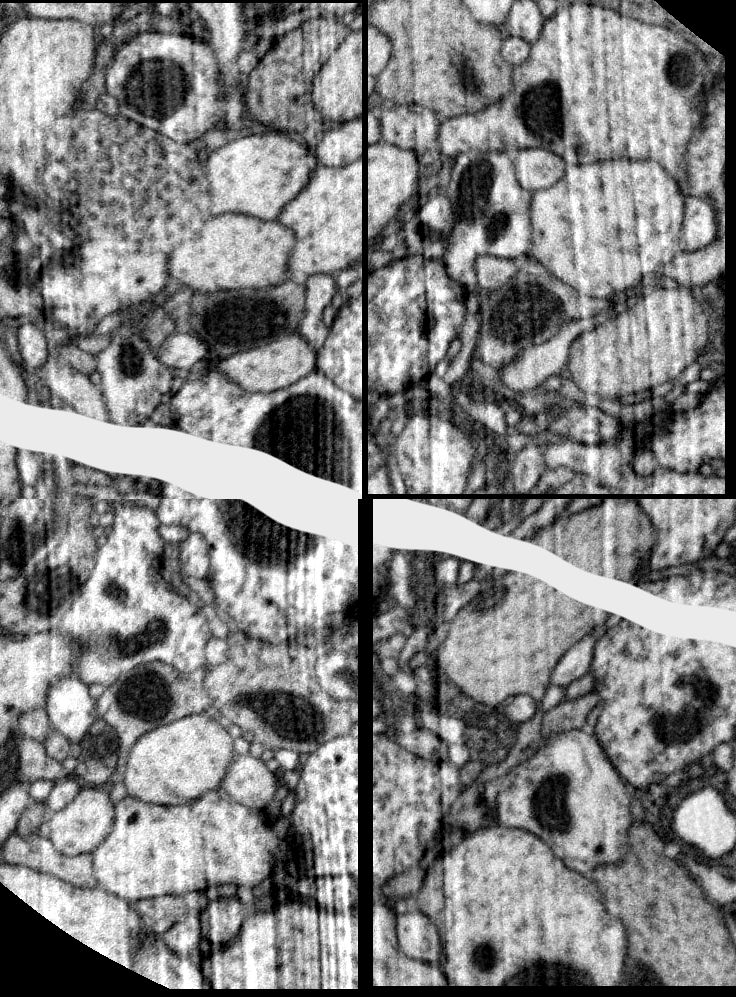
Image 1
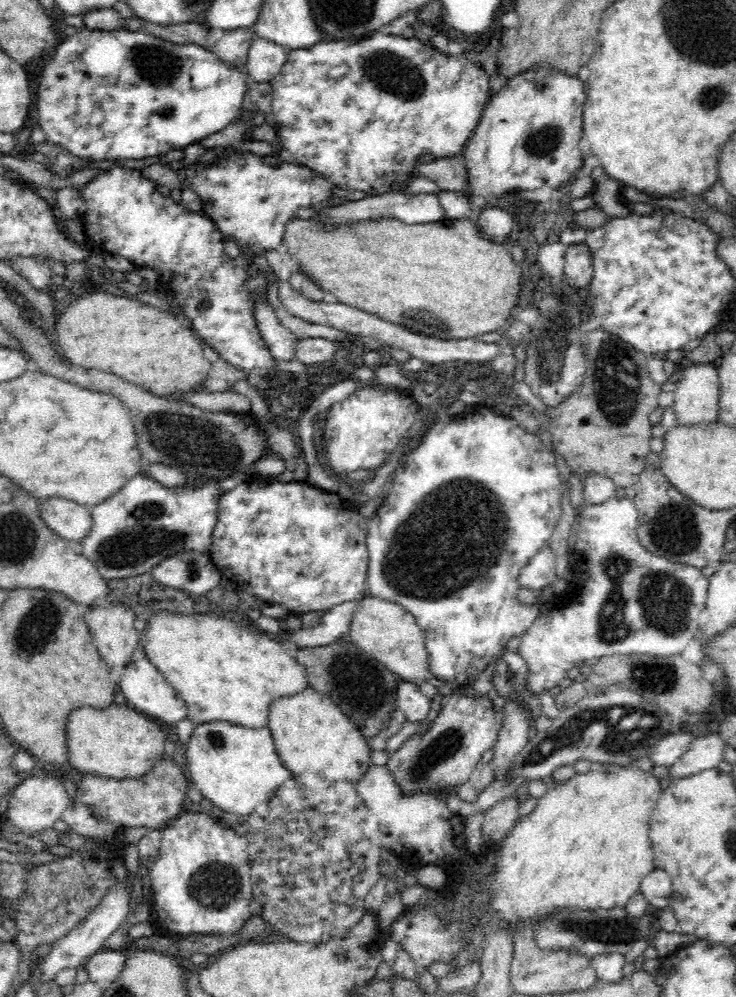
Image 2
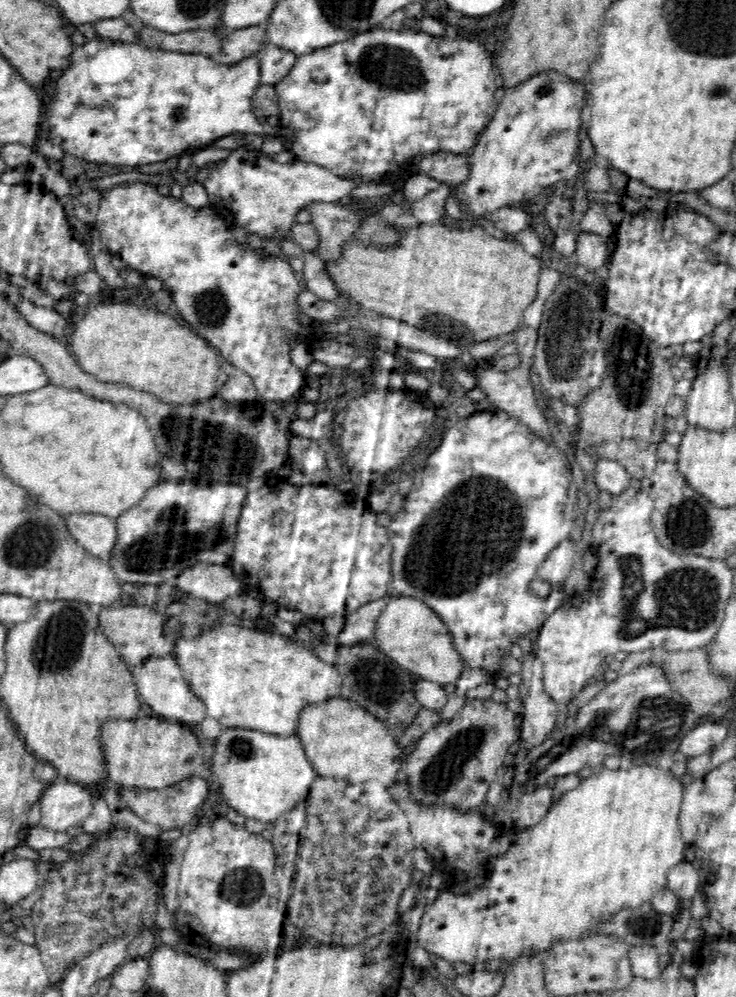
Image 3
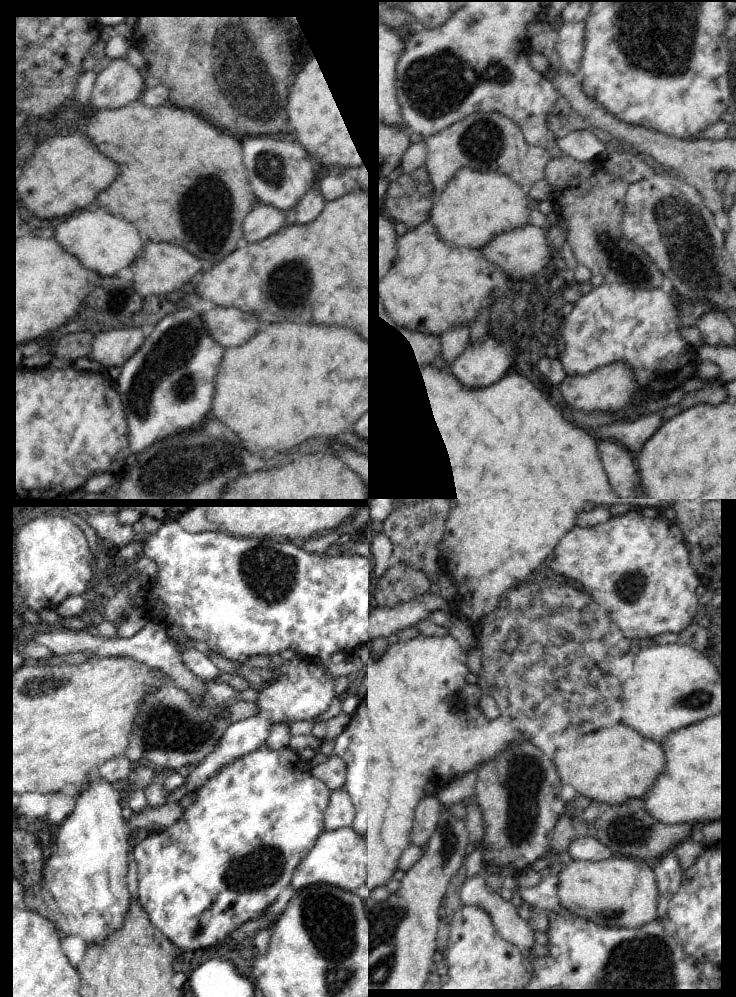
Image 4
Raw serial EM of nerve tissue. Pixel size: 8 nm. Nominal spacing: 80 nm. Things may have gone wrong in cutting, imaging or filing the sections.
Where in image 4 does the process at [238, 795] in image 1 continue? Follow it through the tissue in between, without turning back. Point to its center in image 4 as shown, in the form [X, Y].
[523, 251]

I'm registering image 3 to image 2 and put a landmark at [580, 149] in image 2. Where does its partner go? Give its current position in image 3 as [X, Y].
[588, 144]

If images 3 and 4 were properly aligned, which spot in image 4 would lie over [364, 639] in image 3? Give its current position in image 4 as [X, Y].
[661, 860]

